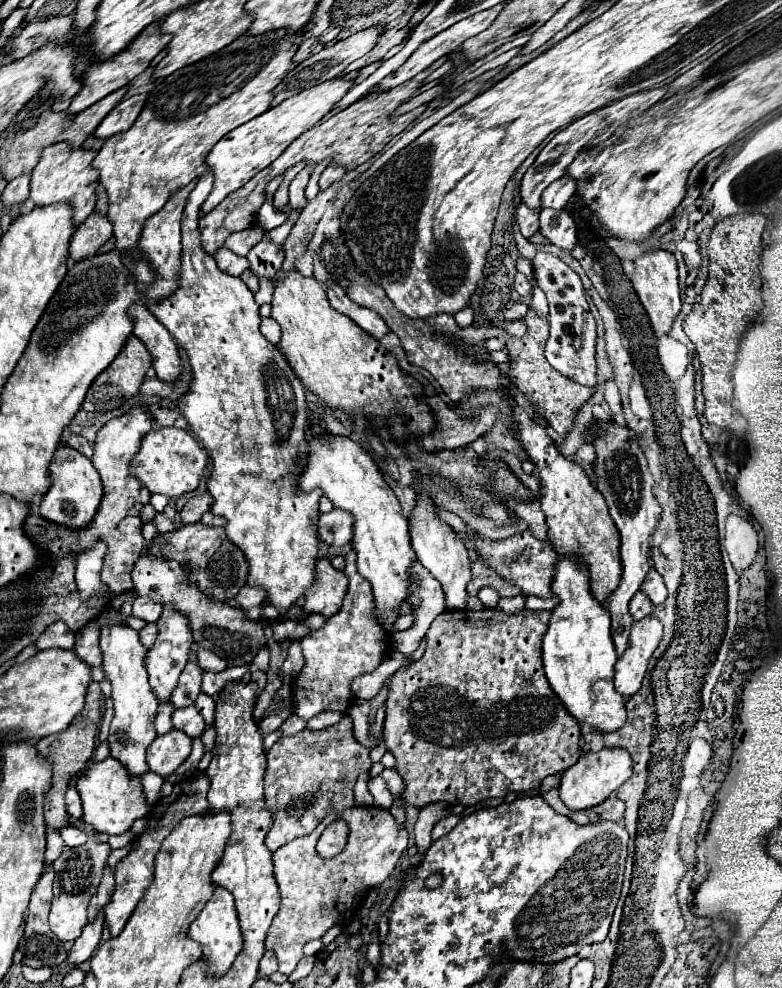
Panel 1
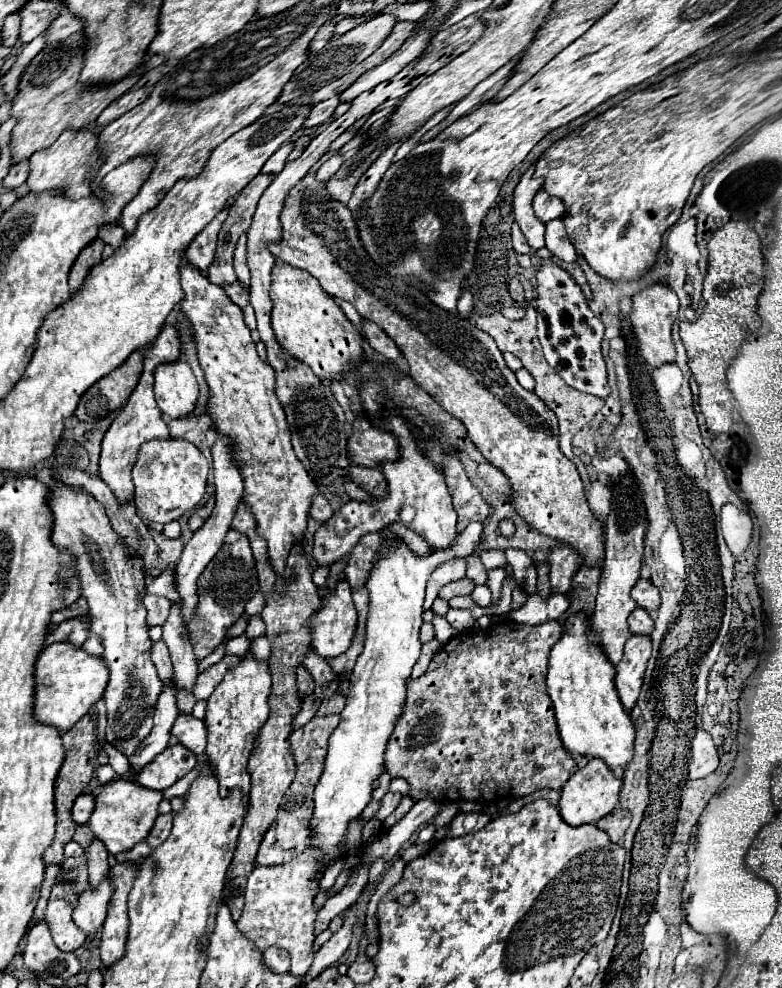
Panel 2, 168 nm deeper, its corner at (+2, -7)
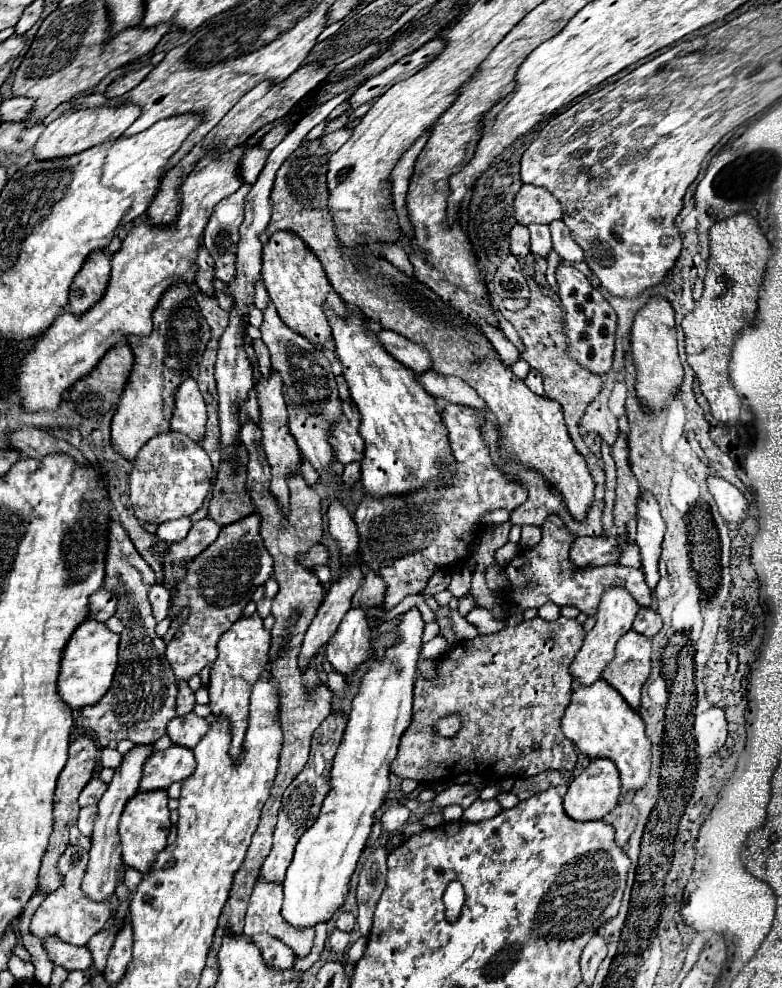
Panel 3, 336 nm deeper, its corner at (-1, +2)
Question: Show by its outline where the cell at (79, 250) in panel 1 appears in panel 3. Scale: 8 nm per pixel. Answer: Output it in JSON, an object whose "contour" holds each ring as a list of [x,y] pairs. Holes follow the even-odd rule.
{"contour":[[[104,250],[92,252],[70,286],[68,308],[74,314],[86,312],[104,294],[108,278],[110,278],[110,260],[106,252]]]}

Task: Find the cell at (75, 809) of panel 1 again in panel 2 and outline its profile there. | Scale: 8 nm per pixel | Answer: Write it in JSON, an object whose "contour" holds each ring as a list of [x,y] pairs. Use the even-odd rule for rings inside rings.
{"contour":[[[79,795],[75,805],[73,805],[73,819],[79,823],[79,825],[85,825],[89,821],[89,815],[93,813],[93,803],[95,803],[95,795]]]}

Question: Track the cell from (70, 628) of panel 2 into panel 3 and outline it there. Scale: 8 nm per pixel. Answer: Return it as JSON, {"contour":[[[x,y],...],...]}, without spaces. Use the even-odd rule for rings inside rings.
{"contour":[[[100,588],[96,594],[90,596],[90,606],[88,606],[88,618],[96,622],[106,622],[116,610],[116,598],[108,594],[104,588]]]}

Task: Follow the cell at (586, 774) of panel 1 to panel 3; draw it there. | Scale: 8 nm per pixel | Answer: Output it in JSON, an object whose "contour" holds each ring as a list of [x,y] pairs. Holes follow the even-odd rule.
{"contour":[[[592,758],[590,764],[582,770],[582,774],[578,774],[570,782],[568,792],[564,796],[564,810],[572,820],[580,820],[580,822],[600,820],[616,808],[618,798],[620,798],[620,778],[614,762],[608,758]]]}

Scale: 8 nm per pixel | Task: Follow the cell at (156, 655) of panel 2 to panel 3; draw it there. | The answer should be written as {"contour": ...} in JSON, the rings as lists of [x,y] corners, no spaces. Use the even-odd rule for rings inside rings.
{"contour":[[[178,680],[178,696],[176,696],[176,714],[188,714],[192,712],[196,700],[194,700],[194,692],[190,690],[186,680]]]}

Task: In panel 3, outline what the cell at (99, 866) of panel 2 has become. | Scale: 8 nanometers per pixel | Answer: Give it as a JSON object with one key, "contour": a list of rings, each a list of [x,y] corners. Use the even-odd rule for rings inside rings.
{"contour":[[[96,806],[92,808],[82,808],[80,814],[78,814],[78,830],[86,836],[86,838],[92,838],[92,828],[94,828],[94,822],[96,822],[96,816],[98,816],[98,810]]]}

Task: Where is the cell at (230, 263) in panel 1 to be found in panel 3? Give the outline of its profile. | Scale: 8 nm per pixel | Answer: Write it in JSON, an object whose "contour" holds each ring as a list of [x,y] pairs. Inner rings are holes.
{"contour":[[[242,184],[240,190],[224,198],[214,208],[214,214],[204,230],[204,246],[214,258],[214,272],[222,282],[230,282],[236,274],[234,254],[238,244],[238,226],[244,218],[244,198],[250,188],[252,184]]]}

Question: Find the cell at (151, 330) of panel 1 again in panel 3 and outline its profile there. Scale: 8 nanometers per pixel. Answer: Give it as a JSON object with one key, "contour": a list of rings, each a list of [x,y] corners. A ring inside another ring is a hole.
{"contour":[[[186,378],[174,392],[174,414],[170,426],[174,432],[184,432],[192,440],[200,440],[206,424],[206,404],[198,382]]]}

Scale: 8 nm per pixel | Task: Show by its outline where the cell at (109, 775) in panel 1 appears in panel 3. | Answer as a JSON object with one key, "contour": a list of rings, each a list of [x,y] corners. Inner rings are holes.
{"contour":[[[150,790],[150,792],[134,794],[126,802],[120,822],[118,822],[122,860],[140,872],[146,872],[150,868],[150,862],[154,862],[156,854],[164,850],[168,830],[170,830],[170,810],[168,810],[166,790]]]}

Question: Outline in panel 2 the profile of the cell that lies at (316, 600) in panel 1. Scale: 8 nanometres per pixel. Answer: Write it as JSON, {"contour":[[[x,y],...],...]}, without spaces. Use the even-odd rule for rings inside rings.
{"contour":[[[339,581],[331,595],[323,595],[323,607],[313,615],[313,649],[319,657],[331,659],[343,655],[357,629],[357,611],[347,581]]]}

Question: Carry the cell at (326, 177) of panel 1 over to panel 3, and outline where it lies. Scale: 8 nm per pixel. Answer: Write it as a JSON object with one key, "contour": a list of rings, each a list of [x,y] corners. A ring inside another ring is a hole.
{"contour":[[[342,128],[342,130],[338,130],[338,132],[332,132],[332,134],[322,136],[320,142],[322,142],[322,146],[326,148],[328,154],[334,154],[348,138],[350,138],[350,130],[348,130],[348,128]]]}

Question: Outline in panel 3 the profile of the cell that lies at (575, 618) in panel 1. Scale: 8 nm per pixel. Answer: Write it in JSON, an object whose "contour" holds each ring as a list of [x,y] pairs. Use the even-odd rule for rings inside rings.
{"contour":[[[598,678],[594,684],[574,684],[570,704],[562,718],[562,732],[572,744],[590,758],[610,758],[622,780],[622,794],[626,790],[638,790],[648,780],[650,770],[650,746],[652,742],[644,734],[644,720],[632,710],[624,698]]]}

